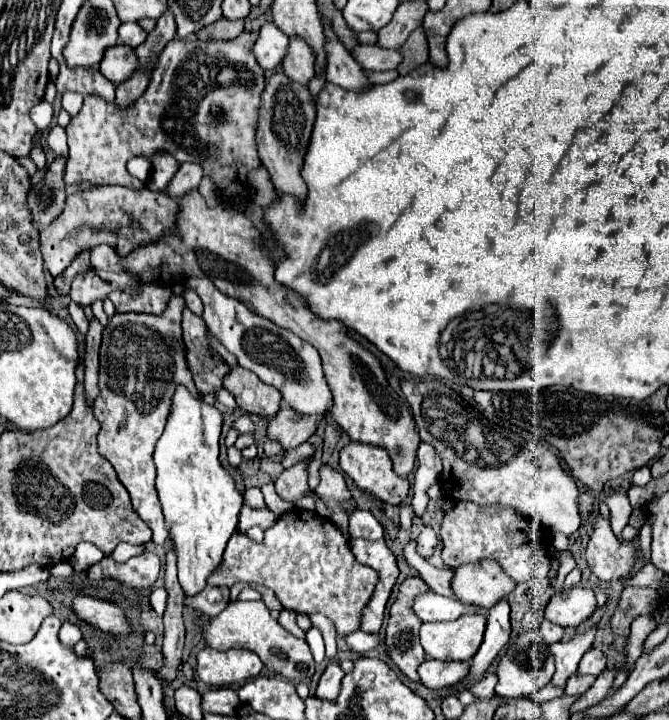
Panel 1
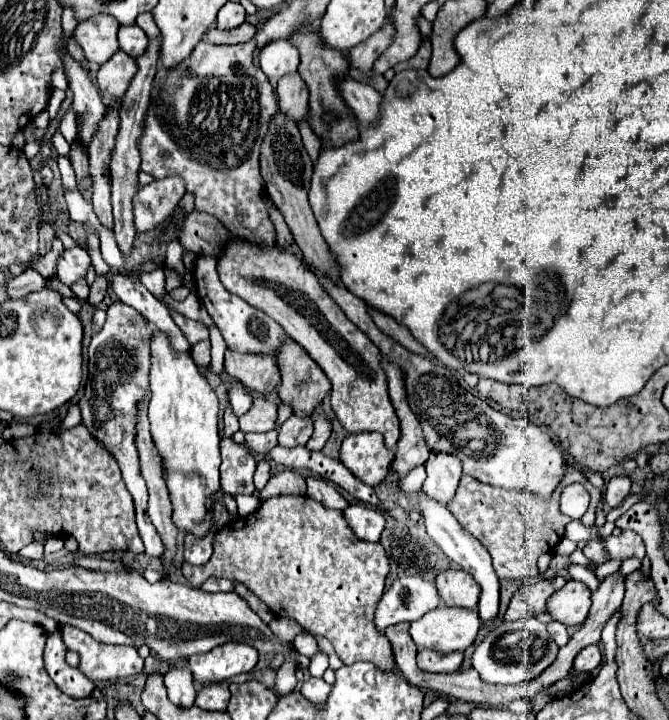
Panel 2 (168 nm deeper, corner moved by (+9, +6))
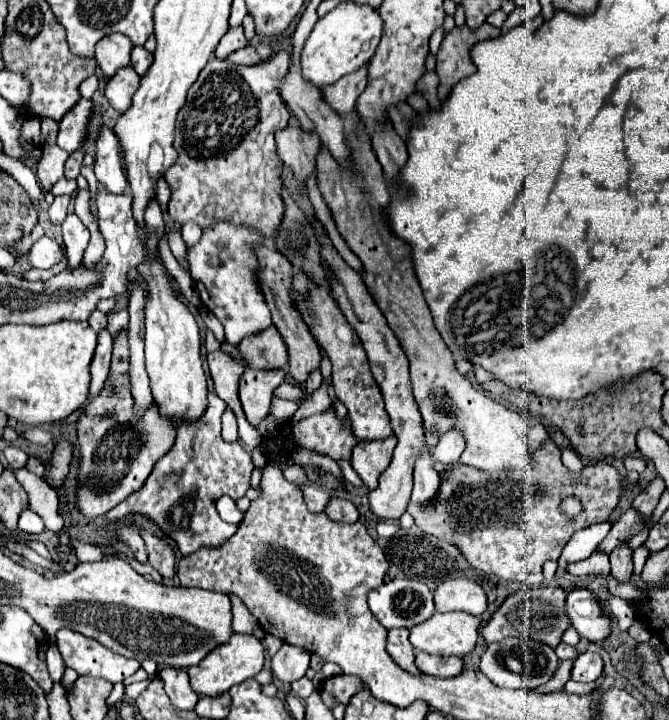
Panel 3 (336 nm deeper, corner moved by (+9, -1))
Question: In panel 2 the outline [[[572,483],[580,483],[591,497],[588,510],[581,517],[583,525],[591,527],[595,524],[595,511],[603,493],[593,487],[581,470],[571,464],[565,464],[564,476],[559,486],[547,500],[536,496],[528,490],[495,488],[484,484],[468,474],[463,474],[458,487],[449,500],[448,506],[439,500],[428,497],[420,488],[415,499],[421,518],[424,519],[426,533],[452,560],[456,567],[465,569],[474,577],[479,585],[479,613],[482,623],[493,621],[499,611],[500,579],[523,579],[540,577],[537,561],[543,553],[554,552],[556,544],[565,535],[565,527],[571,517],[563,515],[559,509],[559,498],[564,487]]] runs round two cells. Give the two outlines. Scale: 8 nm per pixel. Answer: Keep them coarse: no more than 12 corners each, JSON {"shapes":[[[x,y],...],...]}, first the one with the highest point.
{"shapes":[[[565,464],[547,500],[463,474],[447,507],[487,549],[497,577],[540,577],[571,517],[580,483],[591,527],[603,493]],[[416,491],[427,535],[479,585],[477,613],[493,621],[500,584],[487,549],[447,505]]]}

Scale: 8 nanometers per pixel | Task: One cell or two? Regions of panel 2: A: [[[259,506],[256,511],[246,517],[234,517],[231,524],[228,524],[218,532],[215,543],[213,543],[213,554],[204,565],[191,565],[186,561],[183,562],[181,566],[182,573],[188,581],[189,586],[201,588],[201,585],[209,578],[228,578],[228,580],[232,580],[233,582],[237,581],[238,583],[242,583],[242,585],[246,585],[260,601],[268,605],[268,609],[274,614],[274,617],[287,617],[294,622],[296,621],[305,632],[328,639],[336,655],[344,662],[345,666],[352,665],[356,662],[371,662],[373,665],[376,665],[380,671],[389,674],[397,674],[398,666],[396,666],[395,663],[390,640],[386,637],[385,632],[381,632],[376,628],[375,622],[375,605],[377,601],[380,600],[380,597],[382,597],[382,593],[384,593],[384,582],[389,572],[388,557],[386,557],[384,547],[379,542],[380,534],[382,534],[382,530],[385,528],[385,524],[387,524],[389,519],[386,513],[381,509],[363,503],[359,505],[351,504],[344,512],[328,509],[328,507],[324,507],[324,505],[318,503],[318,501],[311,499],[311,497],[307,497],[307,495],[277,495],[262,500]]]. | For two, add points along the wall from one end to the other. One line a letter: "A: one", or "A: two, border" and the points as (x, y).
A: two, border (344, 512), (345, 521), (359, 538), (378, 542)

